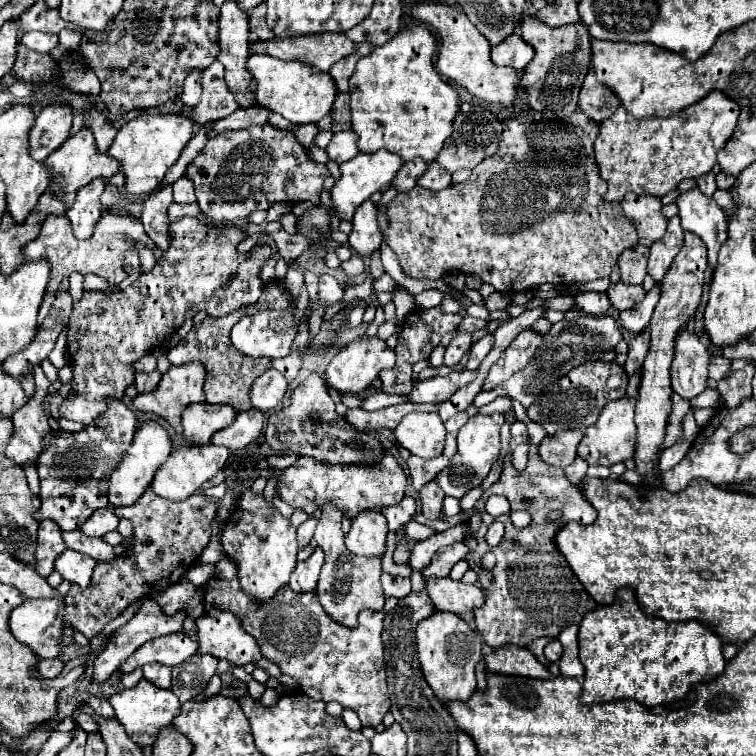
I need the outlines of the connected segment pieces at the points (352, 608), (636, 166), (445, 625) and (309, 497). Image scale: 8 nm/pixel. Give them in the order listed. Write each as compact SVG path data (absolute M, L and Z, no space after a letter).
M322 507L322 517L318 519L318 527L314 533L316 545L320 545L326 553L326 561L322 565L322 573L318 579L318 599L328 611L332 619L346 627L356 627L356 619L362 607L380 611L384 607L384 593L382 593L382 559L360 559L358 555L352 555L344 545L344 533L342 533L342 511L336 511L336 507Z
M712 91L712 95L706 95L700 103L694 103L668 119L638 121L620 105L612 117L600 123L600 135L594 143L600 177L608 181L606 199L622 201L628 191L662 197L674 191L682 179L696 179L698 175L708 173L716 163L716 153L734 133L738 115L738 103L718 91Z
M434 611L428 619L422 619L416 627L418 659L428 685L434 689L442 703L466 701L476 689L476 665L482 659L482 639L480 633L470 629L470 625L456 613Z
M384 449L384 459L380 463L368 465L328 465L316 463L316 459L298 457L298 461L280 473L280 497L298 509L302 509L308 501L316 501L322 505L324 501L334 501L346 515L354 517L362 509L380 511L382 507L390 507L404 499L404 489L408 485L408 477L404 469L398 465L396 457Z

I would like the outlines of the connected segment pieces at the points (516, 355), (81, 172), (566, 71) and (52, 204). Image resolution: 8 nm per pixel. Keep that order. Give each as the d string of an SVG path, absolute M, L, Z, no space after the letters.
M534 329L520 331L520 335L508 345L508 349L502 351L498 363L492 365L482 389L486 391L494 389L500 383L504 383L508 377L512 377L516 371L524 369L540 345L542 345L540 333L536 333Z
M82 127L80 133L72 135L66 143L62 143L60 149L56 149L52 155L48 155L46 165L52 169L52 177L58 179L58 185L64 185L64 187L58 187L56 193L64 201L66 209L72 205L72 199L76 197L76 191L82 185L88 185L96 177L110 179L112 175L116 175L120 171L120 163L116 163L116 159L108 159L108 153L96 151L96 141L94 141L92 131L88 131L88 127Z
M524 15L520 21L520 35L536 51L534 59L526 65L520 85L528 91L528 105L534 111L564 111L570 115L578 107L578 93L590 67L590 35L584 23L568 23L564 27L548 27L536 15Z
M48 191L40 197L38 207L36 207L40 219L44 219L46 215L62 215L64 207L60 207L60 199L52 199L52 195L48 195Z

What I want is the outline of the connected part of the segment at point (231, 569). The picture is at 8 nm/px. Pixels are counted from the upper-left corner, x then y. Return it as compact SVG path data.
M222 557L220 563L216 565L216 575L226 577L226 579L234 579L236 577L236 563L232 563L232 559L228 559L228 557Z

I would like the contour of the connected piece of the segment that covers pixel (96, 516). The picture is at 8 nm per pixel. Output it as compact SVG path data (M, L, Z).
M110 507L98 509L98 511L94 511L92 517L84 523L82 531L84 531L86 535L90 535L90 537L102 537L104 533L114 531L114 529L118 527L118 521L120 521L120 519L114 515L114 511L112 511Z

